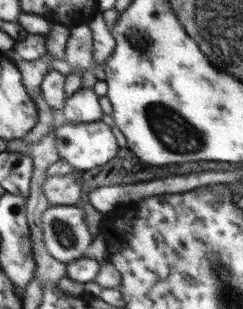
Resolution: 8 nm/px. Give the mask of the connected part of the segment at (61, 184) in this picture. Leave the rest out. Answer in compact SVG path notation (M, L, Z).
M71 173L49 176L42 185L43 193L50 206L73 205L80 202L80 195L86 186L77 183L77 175Z

